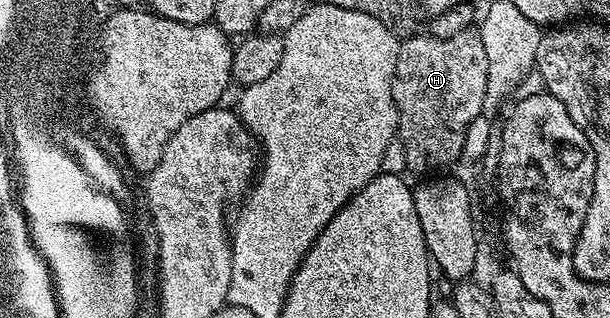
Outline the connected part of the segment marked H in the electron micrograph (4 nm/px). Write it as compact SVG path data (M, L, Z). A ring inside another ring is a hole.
M474 27L465 29L461 34L453 34L453 38L416 34L400 43L393 76L393 100L398 110L397 136L404 147L406 166L410 173L427 172L421 174L424 175L440 171L437 169L453 163L460 156L467 128L484 113L487 85L488 59L485 58L485 46L481 46L481 38Z

